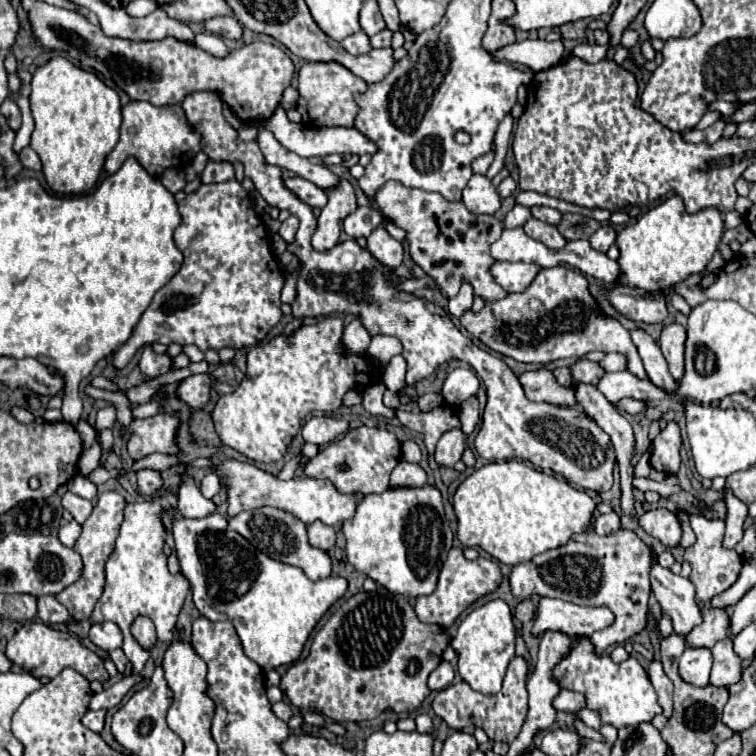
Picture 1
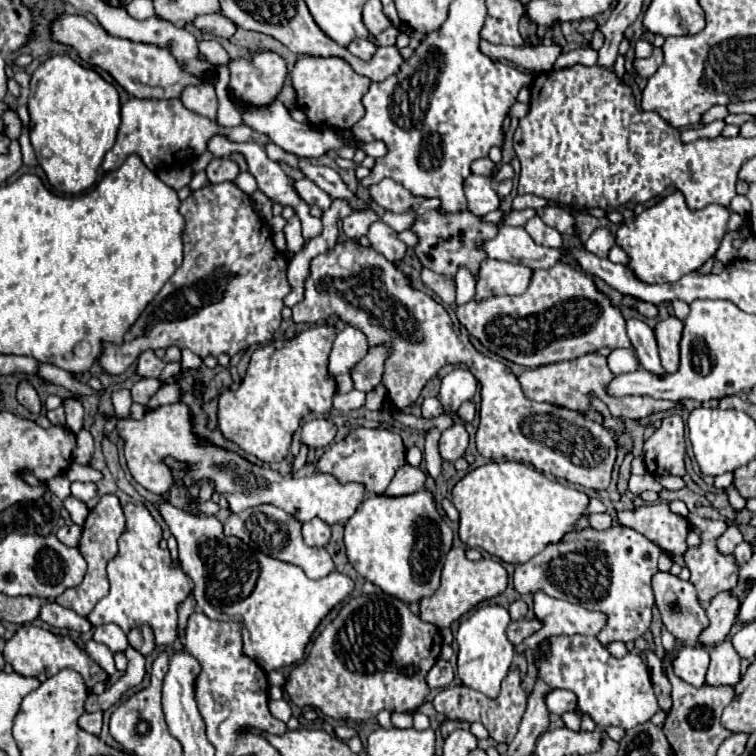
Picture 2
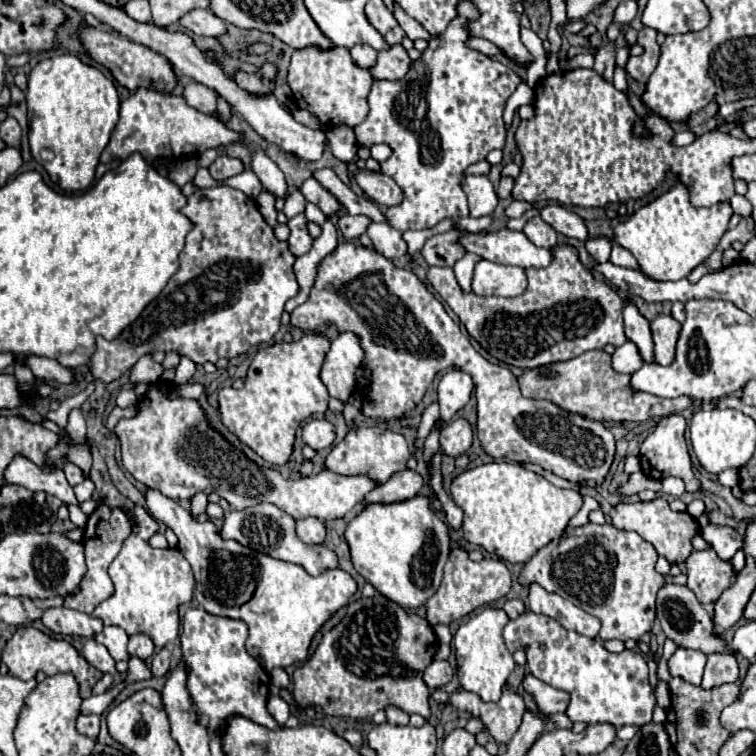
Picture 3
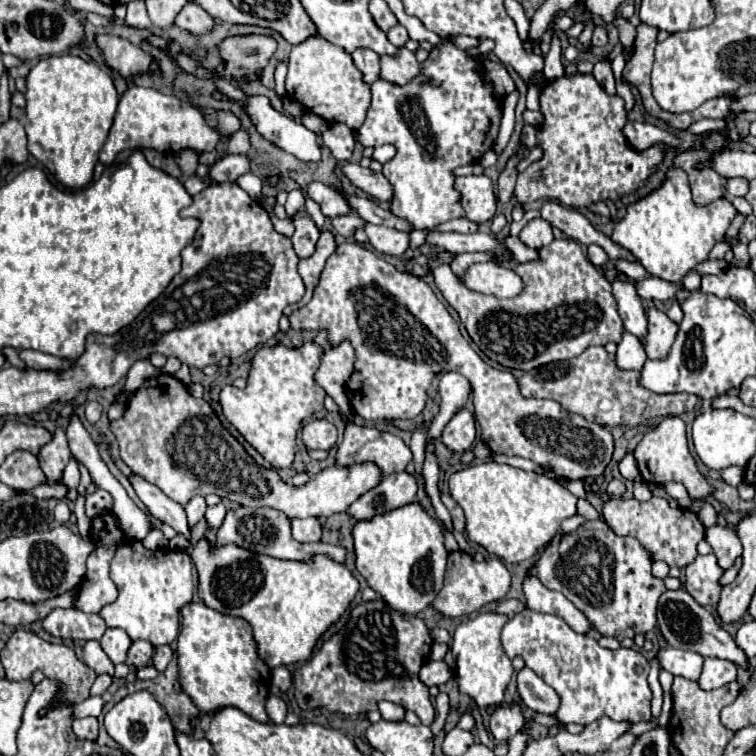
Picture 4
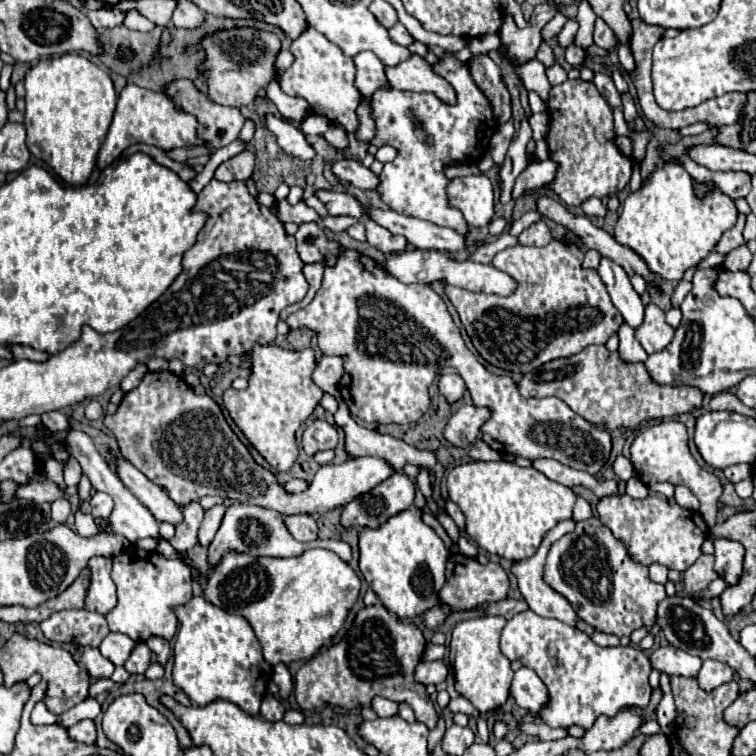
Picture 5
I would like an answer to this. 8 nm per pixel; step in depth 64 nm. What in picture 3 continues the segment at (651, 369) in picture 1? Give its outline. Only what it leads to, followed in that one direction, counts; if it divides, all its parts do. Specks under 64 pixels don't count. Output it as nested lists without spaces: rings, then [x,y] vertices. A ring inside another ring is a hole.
[[[630,300],[624,302],[622,308],[624,314],[624,328],[626,328],[626,336],[640,348],[640,354],[644,358],[644,362],[654,362],[652,358],[652,334],[650,334],[650,324],[648,320],[640,314],[638,306]]]

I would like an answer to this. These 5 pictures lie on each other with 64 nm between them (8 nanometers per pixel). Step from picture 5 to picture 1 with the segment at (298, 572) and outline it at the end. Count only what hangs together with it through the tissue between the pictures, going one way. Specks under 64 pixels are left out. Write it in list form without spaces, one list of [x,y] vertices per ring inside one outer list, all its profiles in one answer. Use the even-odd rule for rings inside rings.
[[[218,512],[200,520],[174,516],[172,534],[174,534],[176,554],[180,560],[182,574],[192,584],[196,608],[208,620],[230,620],[236,626],[236,632],[242,640],[244,654],[252,658],[262,670],[294,664],[300,658],[302,648],[310,632],[318,624],[318,620],[348,590],[348,582],[342,576],[328,576],[324,580],[312,582],[300,568],[272,560],[270,556],[264,556],[238,532],[230,532],[226,518],[220,516]]]

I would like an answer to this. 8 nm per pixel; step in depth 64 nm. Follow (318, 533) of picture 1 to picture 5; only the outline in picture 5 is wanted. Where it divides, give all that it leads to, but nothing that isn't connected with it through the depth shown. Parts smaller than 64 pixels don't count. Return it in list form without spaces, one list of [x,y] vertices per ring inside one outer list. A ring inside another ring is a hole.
[[[296,514],[296,516],[284,516],[284,524],[288,532],[300,540],[300,542],[310,542],[318,538],[318,526],[316,520],[308,514]]]

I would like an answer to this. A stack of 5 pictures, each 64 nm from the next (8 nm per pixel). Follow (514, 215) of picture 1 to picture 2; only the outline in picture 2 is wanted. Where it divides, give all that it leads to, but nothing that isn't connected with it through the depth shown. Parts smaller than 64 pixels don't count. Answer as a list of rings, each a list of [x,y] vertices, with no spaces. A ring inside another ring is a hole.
[[[520,210],[520,212],[510,212],[504,220],[506,226],[524,226],[532,216],[536,216],[536,210]]]

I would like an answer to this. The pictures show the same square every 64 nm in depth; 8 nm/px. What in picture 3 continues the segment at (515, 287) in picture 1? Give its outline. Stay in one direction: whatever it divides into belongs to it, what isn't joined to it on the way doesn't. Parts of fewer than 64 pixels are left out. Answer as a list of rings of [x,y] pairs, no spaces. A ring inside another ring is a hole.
[[[480,260],[472,276],[472,290],[480,296],[520,296],[526,284],[524,268],[502,266],[490,260]]]

